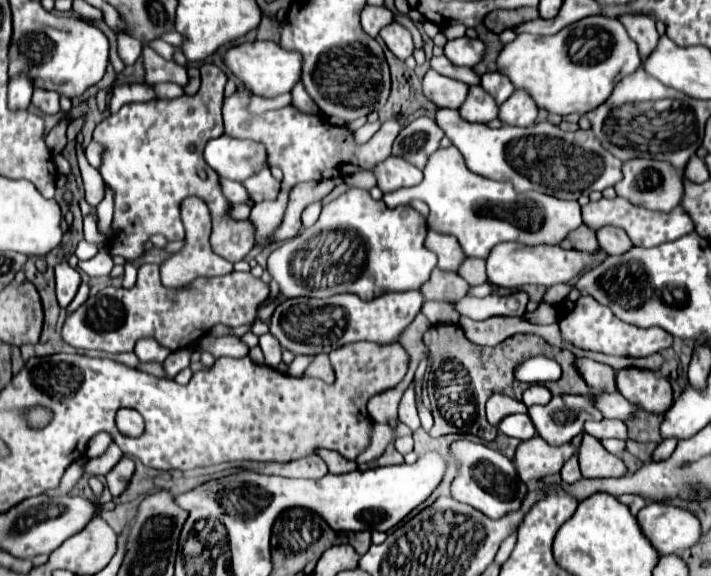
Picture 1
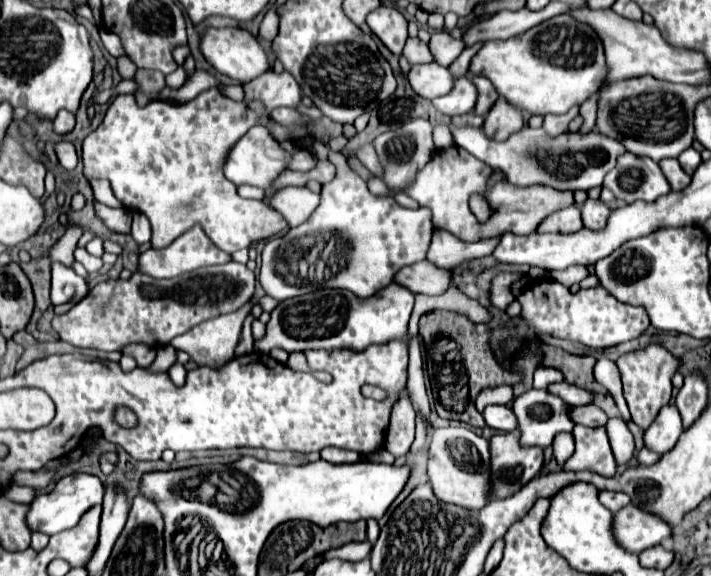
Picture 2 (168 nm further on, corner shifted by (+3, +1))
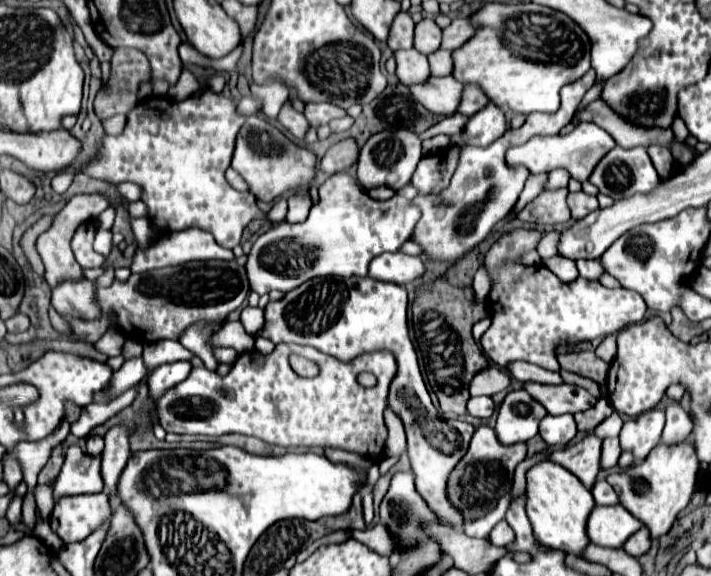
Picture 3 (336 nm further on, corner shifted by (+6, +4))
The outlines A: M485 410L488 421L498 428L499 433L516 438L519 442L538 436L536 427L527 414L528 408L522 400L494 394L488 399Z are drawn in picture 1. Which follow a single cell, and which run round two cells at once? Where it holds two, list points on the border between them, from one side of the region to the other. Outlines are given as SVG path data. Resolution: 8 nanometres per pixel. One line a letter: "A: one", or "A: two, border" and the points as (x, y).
A: two, border (526, 414), (509, 414), (500, 422), (498, 427)

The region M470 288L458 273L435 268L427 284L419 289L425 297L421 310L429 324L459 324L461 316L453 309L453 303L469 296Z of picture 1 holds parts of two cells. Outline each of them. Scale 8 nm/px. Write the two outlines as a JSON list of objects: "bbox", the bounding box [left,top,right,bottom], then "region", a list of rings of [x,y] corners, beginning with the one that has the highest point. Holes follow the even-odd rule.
[{"bbox":[419,268,470,304],"region":[[[435,268],[430,280],[419,290],[427,301],[453,304],[469,296],[470,288],[470,284],[458,273]]]},{"bbox":[421,300,460,326],"region":[[[425,300],[421,308],[431,326],[440,324],[459,324],[460,315],[453,309],[453,304]]]}]

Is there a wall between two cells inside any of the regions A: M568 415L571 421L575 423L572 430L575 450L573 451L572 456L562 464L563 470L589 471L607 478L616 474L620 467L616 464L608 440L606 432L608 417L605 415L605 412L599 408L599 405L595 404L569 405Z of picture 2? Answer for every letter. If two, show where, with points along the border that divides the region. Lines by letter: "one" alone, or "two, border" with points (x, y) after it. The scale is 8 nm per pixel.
A: two, border (575, 424), (590, 426), (605, 425)

